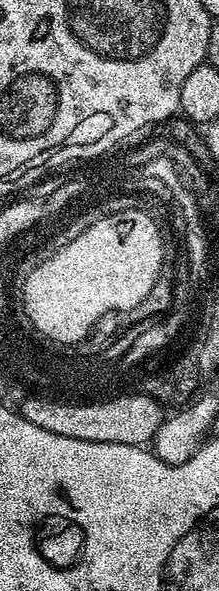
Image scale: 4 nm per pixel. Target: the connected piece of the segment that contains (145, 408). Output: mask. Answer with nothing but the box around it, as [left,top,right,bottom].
[24,394,163,447]

